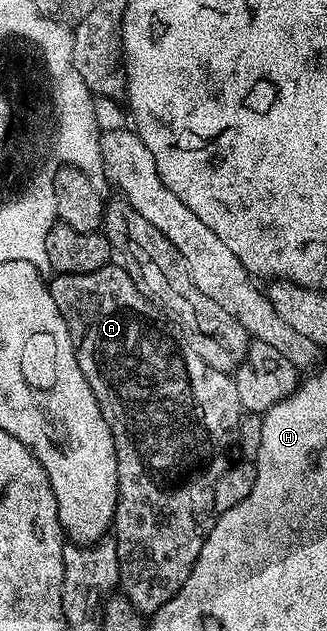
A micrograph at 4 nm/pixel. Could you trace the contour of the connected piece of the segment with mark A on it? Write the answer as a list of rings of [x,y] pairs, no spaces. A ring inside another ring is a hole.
[[[110,261],[102,269],[94,269],[90,273],[53,274],[48,288],[50,297],[54,297],[54,305],[58,305],[58,313],[62,313],[62,317],[66,321],[66,329],[70,333],[70,341],[74,345],[74,353],[78,357],[78,369],[82,369],[82,377],[86,377],[86,381],[90,381],[90,389],[94,389],[98,409],[102,409],[102,417],[106,417],[106,425],[112,427],[114,449],[118,461],[118,493],[120,494],[116,502],[114,520],[114,542],[118,549],[118,561],[120,562],[118,587],[139,612],[155,613],[162,605],[166,605],[166,601],[175,597],[178,589],[182,589],[186,577],[190,577],[190,569],[194,569],[194,561],[198,561],[198,553],[202,553],[202,545],[217,518],[218,512],[214,505],[214,485],[218,485],[218,477],[222,477],[222,473],[230,465],[228,454],[237,446],[236,430],[242,414],[236,380],[229,372],[210,369],[210,365],[206,365],[206,361],[202,361],[202,357],[198,357],[198,353],[194,353],[194,349],[190,349],[188,342],[182,338],[181,332],[174,326],[173,320],[141,291],[127,266],[115,267],[115,262]]]

